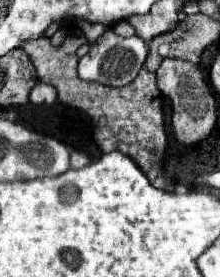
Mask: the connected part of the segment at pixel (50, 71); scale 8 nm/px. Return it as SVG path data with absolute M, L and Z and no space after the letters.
M74 29L58 47L54 47L50 39L42 35L38 39L24 41L18 49L22 49L30 57L32 65L36 67L38 79L42 83L52 85L58 91L58 101L62 105L88 113L94 124L94 139L104 153L110 153L116 149L128 155L144 171L144 175L150 179L154 187L170 191L172 185L166 183L162 175L162 157L168 145L168 137L164 129L162 95L156 87L156 73L148 69L140 69L138 77L124 87L108 87L102 83L82 81L76 71L76 63L78 63L76 51L84 43L86 43L84 33L80 29Z

